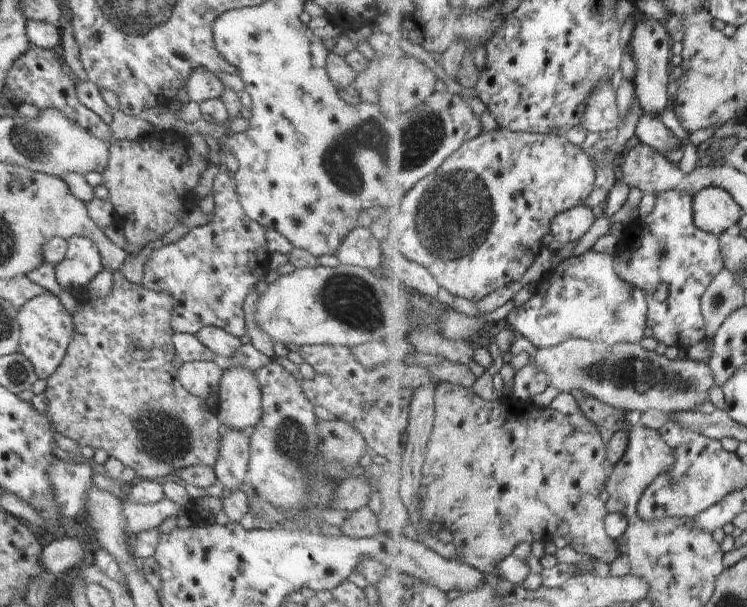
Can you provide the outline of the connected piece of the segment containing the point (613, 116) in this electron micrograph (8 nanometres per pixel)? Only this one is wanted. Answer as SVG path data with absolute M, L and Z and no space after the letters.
M610 80L604 81L603 85L591 94L590 105L582 122L588 132L608 132L623 126L624 119L617 92L616 86Z

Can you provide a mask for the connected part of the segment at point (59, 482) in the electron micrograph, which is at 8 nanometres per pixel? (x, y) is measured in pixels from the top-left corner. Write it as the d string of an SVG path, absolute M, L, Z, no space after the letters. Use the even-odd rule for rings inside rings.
M56 459L47 468L47 477L55 494L55 504L64 520L80 514L86 502L86 491L90 488L93 471L89 464L75 465Z

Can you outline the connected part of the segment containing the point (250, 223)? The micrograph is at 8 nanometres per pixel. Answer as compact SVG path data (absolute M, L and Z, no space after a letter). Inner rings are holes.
M224 168L216 170L212 187L214 195L214 218L204 226L197 226L179 240L152 246L147 252L148 260L143 266L142 281L139 283L149 291L165 291L174 300L171 327L176 333L195 335L201 328L218 327L241 338L247 333L242 305L250 290L265 280L270 269L270 252L267 249L266 229L252 220L242 208L232 174Z

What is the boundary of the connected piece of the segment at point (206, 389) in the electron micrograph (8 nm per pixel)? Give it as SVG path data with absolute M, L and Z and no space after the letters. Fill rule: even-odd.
M194 361L184 363L177 370L180 384L194 396L208 399L219 392L223 370L215 362Z

